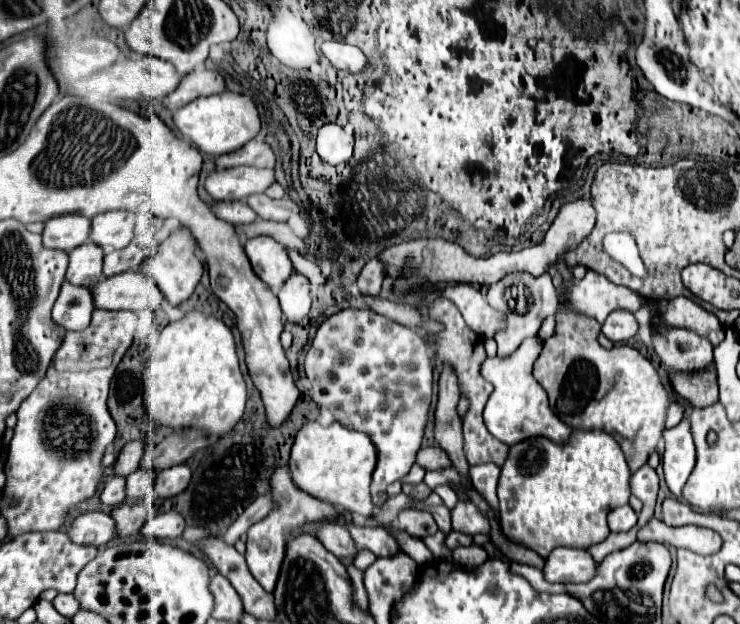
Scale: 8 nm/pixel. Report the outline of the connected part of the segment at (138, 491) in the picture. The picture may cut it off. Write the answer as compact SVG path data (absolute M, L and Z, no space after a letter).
M138 468L136 472L128 474L126 476L126 494L128 494L128 498L142 498L142 496L152 494L154 480L156 480L156 470Z

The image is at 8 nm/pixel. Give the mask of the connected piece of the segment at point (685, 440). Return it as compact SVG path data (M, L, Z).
M684 418L678 426L664 430L666 450L662 456L664 476L670 492L682 496L682 488L696 464L696 446L690 432L690 420Z

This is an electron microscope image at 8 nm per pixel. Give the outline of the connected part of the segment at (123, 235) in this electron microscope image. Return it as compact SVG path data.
M104 212L92 218L90 242L104 250L120 250L130 244L134 230L134 214L132 212Z

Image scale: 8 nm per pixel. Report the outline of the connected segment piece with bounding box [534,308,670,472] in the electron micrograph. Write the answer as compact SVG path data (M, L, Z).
M560 308L556 314L556 334L544 342L544 348L534 362L534 378L546 390L550 398L550 406L554 408L556 416L564 420L570 428L600 428L610 432L622 446L626 462L632 472L648 462L648 456L656 450L664 422L666 422L666 408L668 408L668 390L654 368L654 364L644 358L636 348L628 344L616 344L614 348L602 348L598 344L598 322L592 318L582 318L582 314Z

